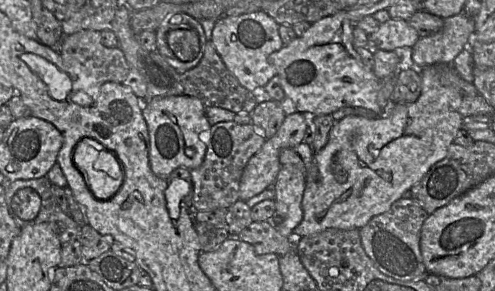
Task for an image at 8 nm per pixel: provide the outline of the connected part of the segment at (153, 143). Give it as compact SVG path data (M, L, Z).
M183 94L155 98L143 105L142 114L149 132L149 163L153 173L166 180L178 167L198 168L205 157L211 128L203 102Z

